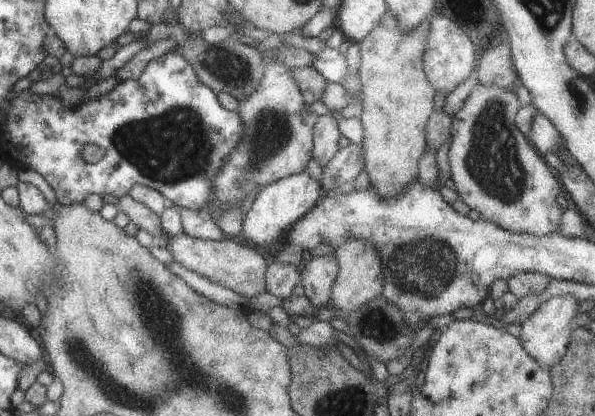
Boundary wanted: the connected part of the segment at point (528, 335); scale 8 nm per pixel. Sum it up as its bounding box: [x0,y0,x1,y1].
[519,294,579,368]

